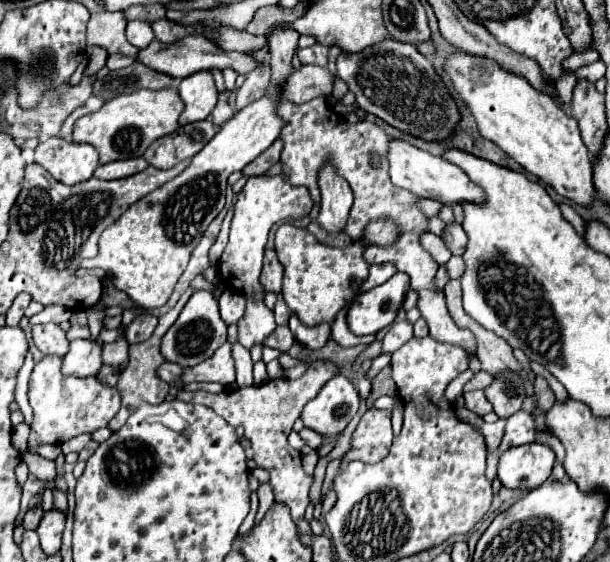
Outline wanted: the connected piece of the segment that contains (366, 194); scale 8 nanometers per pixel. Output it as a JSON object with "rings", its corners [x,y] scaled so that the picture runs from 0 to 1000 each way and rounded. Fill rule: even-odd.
{"rings":[[[511,174],[498,185],[482,185],[472,178],[456,178],[456,206],[466,214],[466,228],[459,231],[459,249],[466,253],[466,267],[459,278],[462,288],[462,310],[475,327],[502,331],[515,363],[521,363],[525,338],[521,338],[521,306],[531,292],[544,292],[551,306],[567,317],[580,342],[580,367],[574,374],[570,399],[564,413],[584,427],[593,431],[597,409],[603,395],[610,391],[639,391],[656,402],[656,420],[639,438],[616,438],[616,434],[597,434],[597,463],[603,470],[630,470],[643,466],[649,477],[672,491],[672,511],[685,520],[685,548],[692,566],[702,573],[705,598],[718,609],[751,612],[764,626],[777,630],[780,609],[774,591],[751,584],[731,548],[731,534],[725,520],[711,520],[711,488],[718,480],[718,470],[708,463],[708,456],[689,438],[685,420],[702,409],[702,388],[682,370],[685,349],[679,349],[669,338],[659,338],[639,324],[636,313],[636,288],[633,288],[633,267],[636,267],[636,242],[626,228],[620,228],[610,217],[587,217],[570,221],[561,206],[554,206],[544,192],[538,192],[534,174]],[[610,278],[623,278],[623,295],[610,295]]]}

